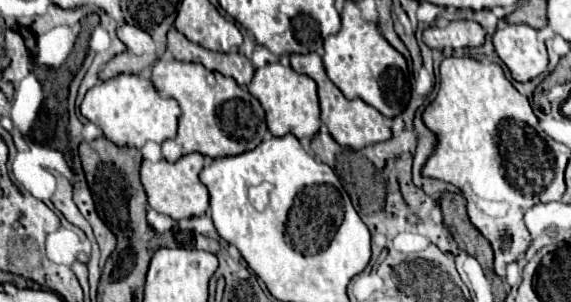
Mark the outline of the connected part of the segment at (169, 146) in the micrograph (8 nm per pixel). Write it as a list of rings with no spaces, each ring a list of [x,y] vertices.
[[[159,60],[151,70],[151,82],[163,96],[175,98],[181,106],[177,136],[165,140],[161,146],[163,158],[169,162],[175,162],[189,152],[199,152],[209,158],[241,154],[259,146],[267,132],[265,112],[259,100],[243,90],[233,78],[219,72],[215,72],[215,86],[211,86],[207,82],[207,70],[201,64]]]

